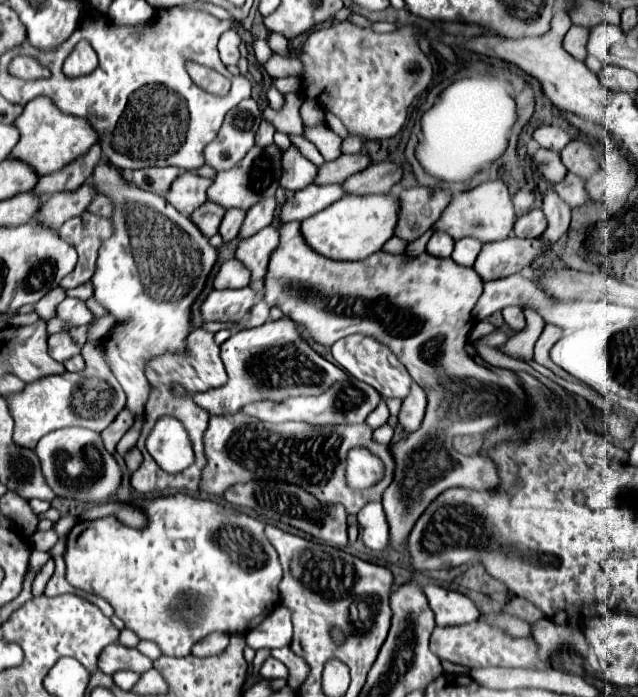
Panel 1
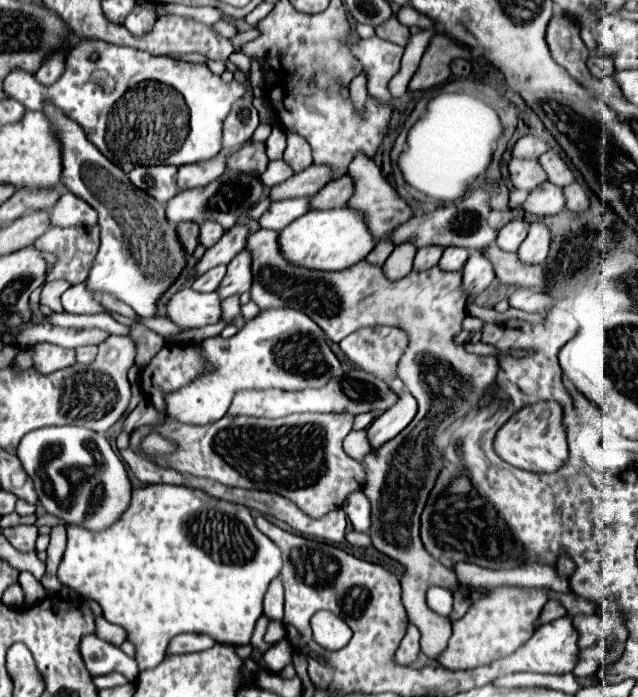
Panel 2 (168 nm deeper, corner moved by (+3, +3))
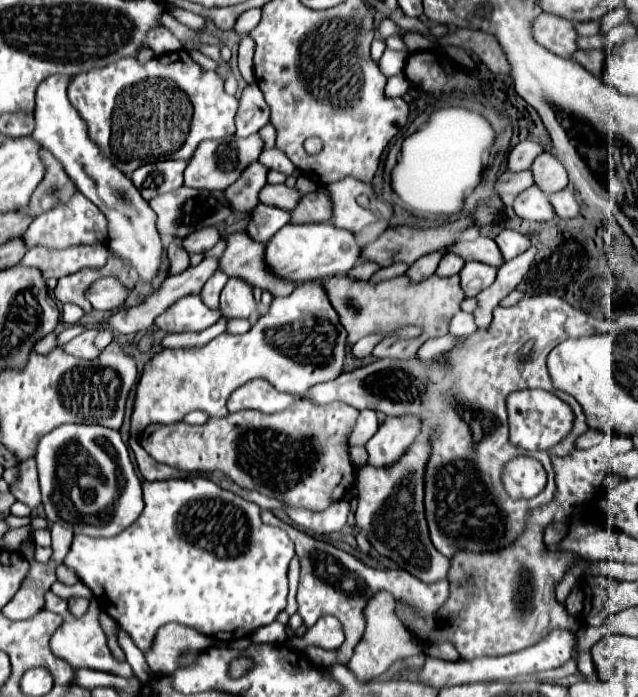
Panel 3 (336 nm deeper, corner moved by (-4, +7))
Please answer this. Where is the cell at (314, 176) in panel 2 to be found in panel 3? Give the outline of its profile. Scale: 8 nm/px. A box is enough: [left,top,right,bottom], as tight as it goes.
[260,184,300,212]

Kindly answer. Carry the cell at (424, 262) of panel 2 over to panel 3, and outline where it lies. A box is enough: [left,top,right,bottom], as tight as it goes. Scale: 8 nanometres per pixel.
[406,252,442,282]

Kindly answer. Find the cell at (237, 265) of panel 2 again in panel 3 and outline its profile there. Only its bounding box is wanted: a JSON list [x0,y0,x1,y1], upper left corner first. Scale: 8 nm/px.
[220,278,258,318]

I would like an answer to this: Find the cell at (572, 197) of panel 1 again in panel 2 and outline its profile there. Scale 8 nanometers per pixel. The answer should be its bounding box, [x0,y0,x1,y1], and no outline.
[523,184,565,218]

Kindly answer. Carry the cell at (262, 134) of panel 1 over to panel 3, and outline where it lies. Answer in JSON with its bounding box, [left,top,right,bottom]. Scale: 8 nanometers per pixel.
[224,162,268,216]

